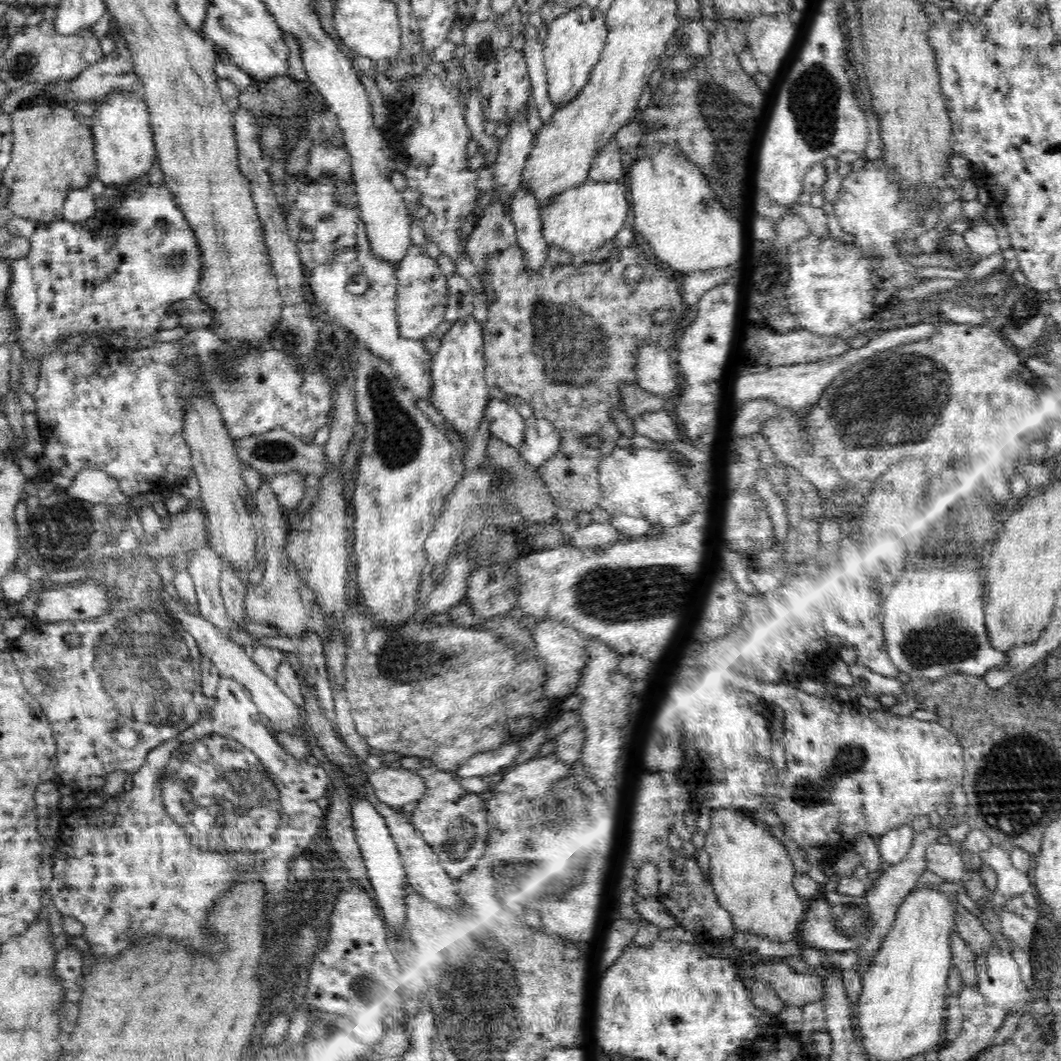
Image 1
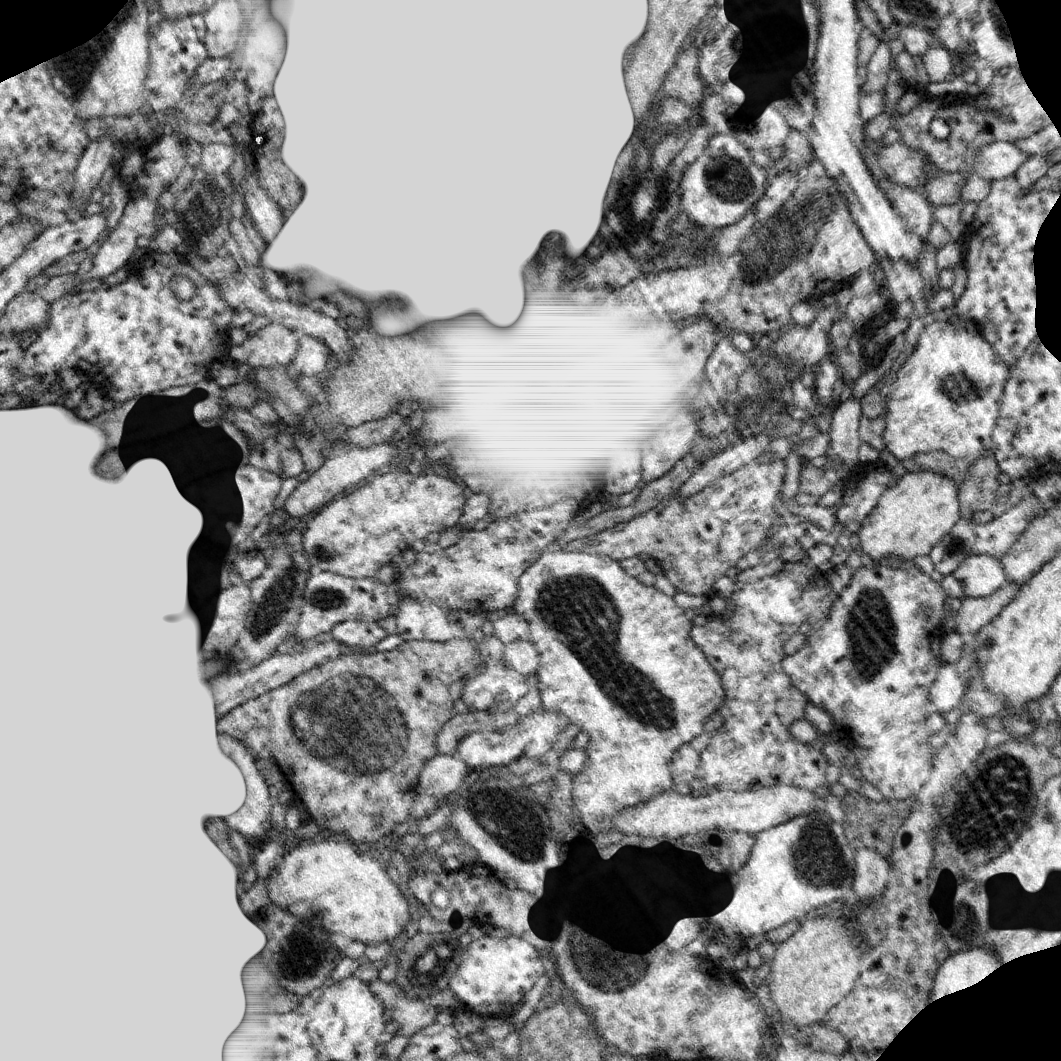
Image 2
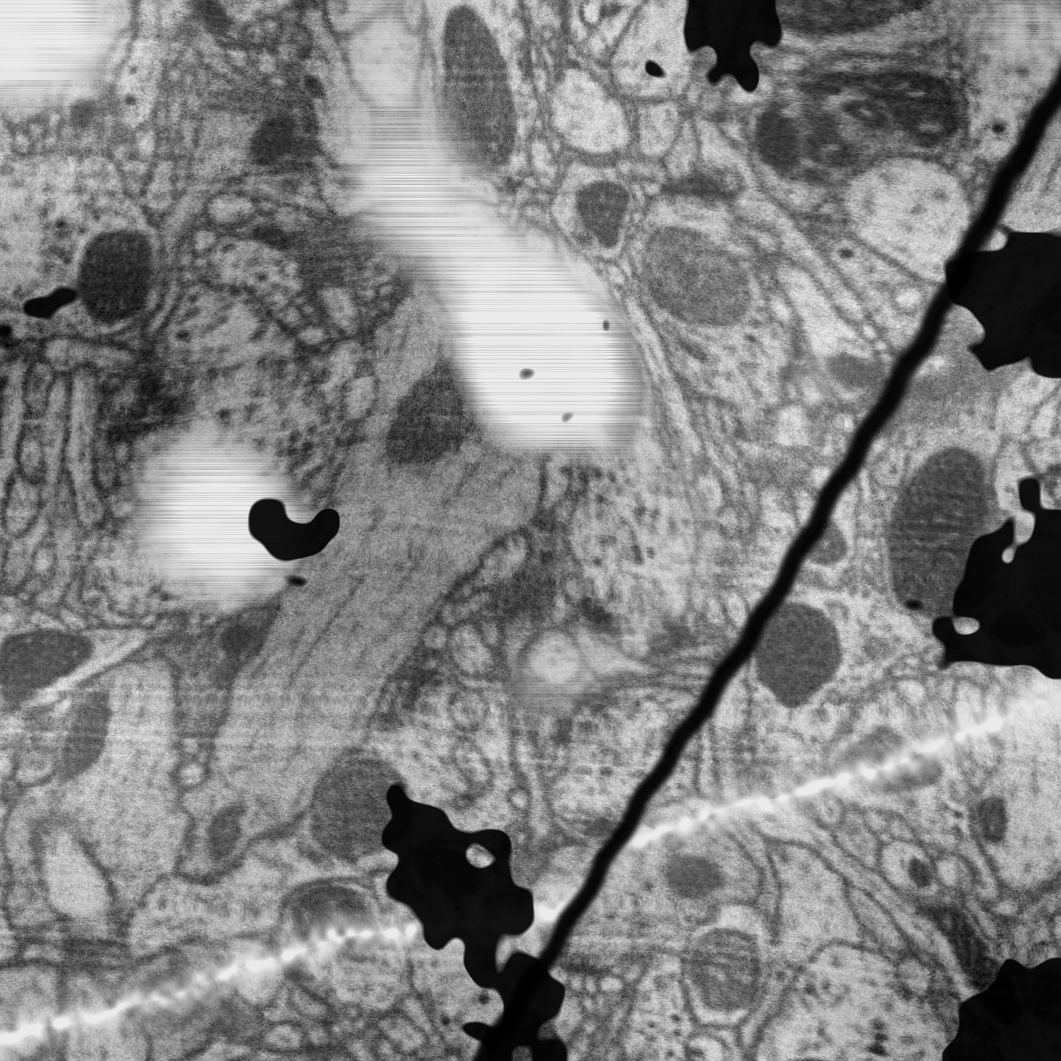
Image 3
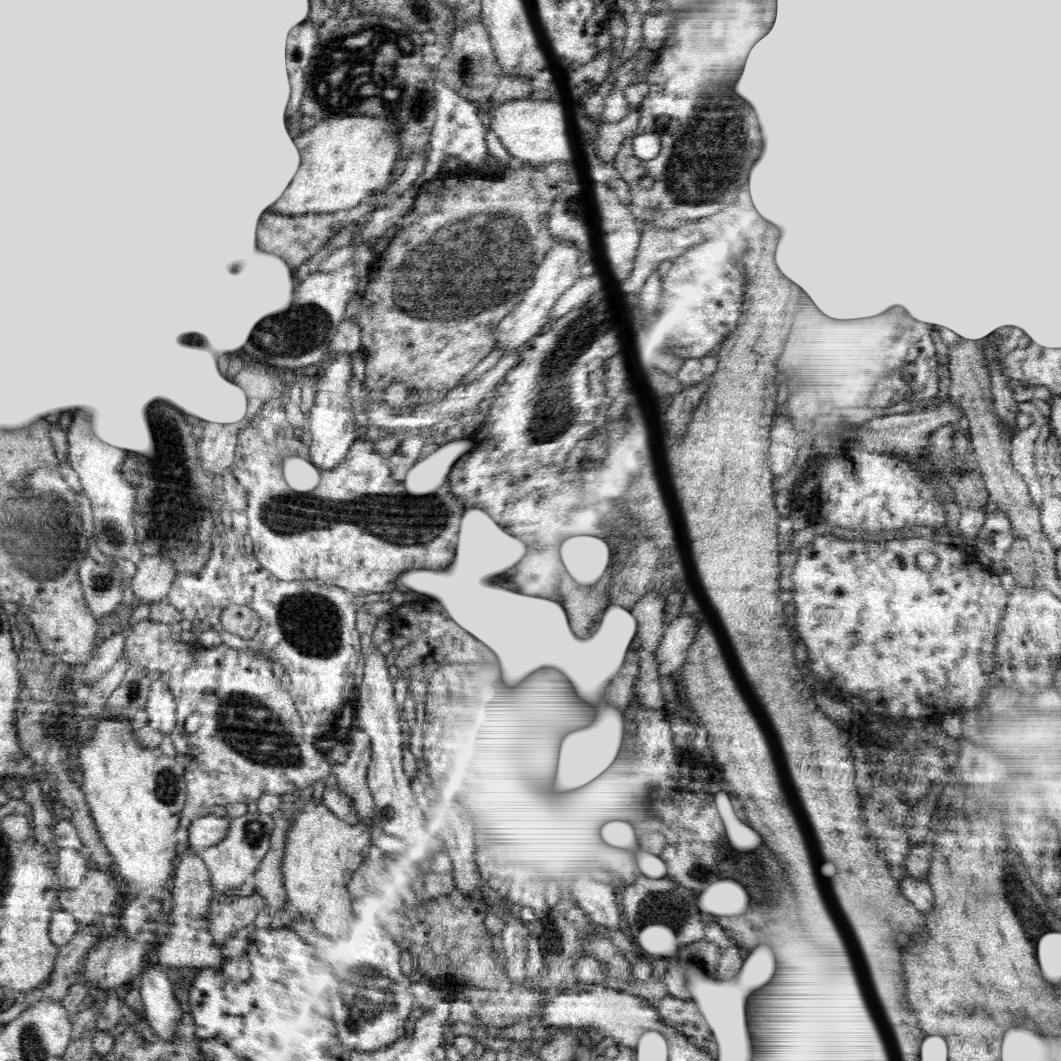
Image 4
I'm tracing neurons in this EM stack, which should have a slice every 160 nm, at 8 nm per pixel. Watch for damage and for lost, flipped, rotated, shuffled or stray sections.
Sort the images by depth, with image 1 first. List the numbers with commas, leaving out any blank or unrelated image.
1, 2, 4, 3

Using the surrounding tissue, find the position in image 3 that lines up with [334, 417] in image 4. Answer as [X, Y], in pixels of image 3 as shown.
[801, 453]

